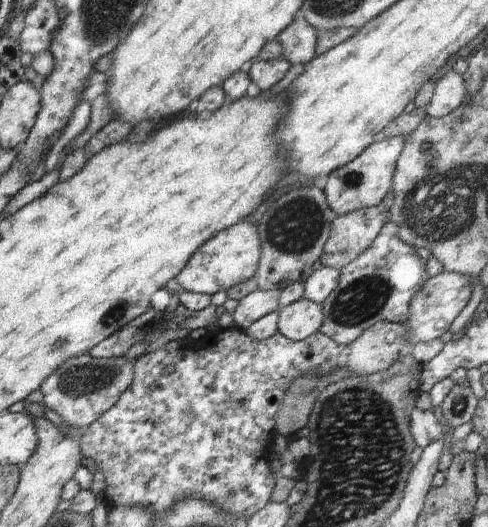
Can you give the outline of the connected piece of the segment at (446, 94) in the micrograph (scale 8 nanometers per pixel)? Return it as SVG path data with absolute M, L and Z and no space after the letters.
M454 70L445 72L435 83L435 90L429 104L424 108L430 117L445 116L457 110L466 96L465 81Z

